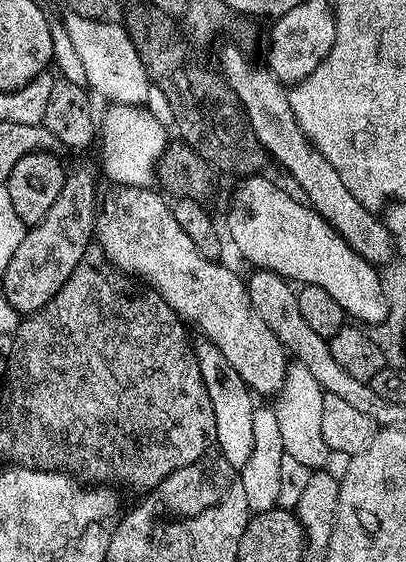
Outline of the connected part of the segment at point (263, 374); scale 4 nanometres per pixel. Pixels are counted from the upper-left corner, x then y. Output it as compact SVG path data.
M121 183L113 188L115 189L111 190L110 193L106 195L106 197L104 194L103 200L100 202L100 205L99 205L99 212L96 214L96 217L95 217L95 241L96 241L96 244L101 246L101 249L105 253L105 258L108 261L110 261L111 264L116 265L117 268L121 270L121 272L128 273L129 276L134 279L140 279L142 282L144 282L144 284L148 285L150 289L153 289L154 291L156 291L156 293L160 295L163 298L163 300L165 300L165 302L167 302L167 304L170 305L171 308L175 312L177 312L178 315L183 316L184 318L187 318L187 319L189 317L191 319L197 320L198 323L202 325L204 331L206 332L204 334L208 337L208 340L216 343L216 345L219 347L219 351L223 351L223 359L227 359L227 363L231 363L231 367L235 367L235 371L239 371L239 375L241 376L241 378L245 380L246 385L249 386L250 390L252 390L254 394L257 394L257 395L260 395L260 393L269 393L269 395L276 394L277 390L281 388L281 381L285 378L285 370L287 368L287 360L285 361L285 353L287 354L287 349L286 349L286 346L281 344L281 341L278 339L278 337L274 335L273 332L270 331L270 329L267 327L267 323L263 323L263 319L259 319L257 317L257 312L255 312L255 310L253 309L253 304L251 303L251 299L249 298L248 284L246 284L246 282L243 280L243 277L240 277L240 275L237 274L235 270L228 269L228 267L225 265L220 265L222 263L220 260L217 260L211 257L205 257L203 255L203 251L199 251L199 247L195 247L195 243L191 243L191 239L187 235L187 231L183 231L183 227L179 227L179 222L175 220L175 215L173 214L172 204L170 204L168 200L165 202L164 199L166 200L166 198L162 196L162 194L158 192L156 188L154 188L155 190L143 189L147 187L142 187L140 184L137 184L137 183Z

